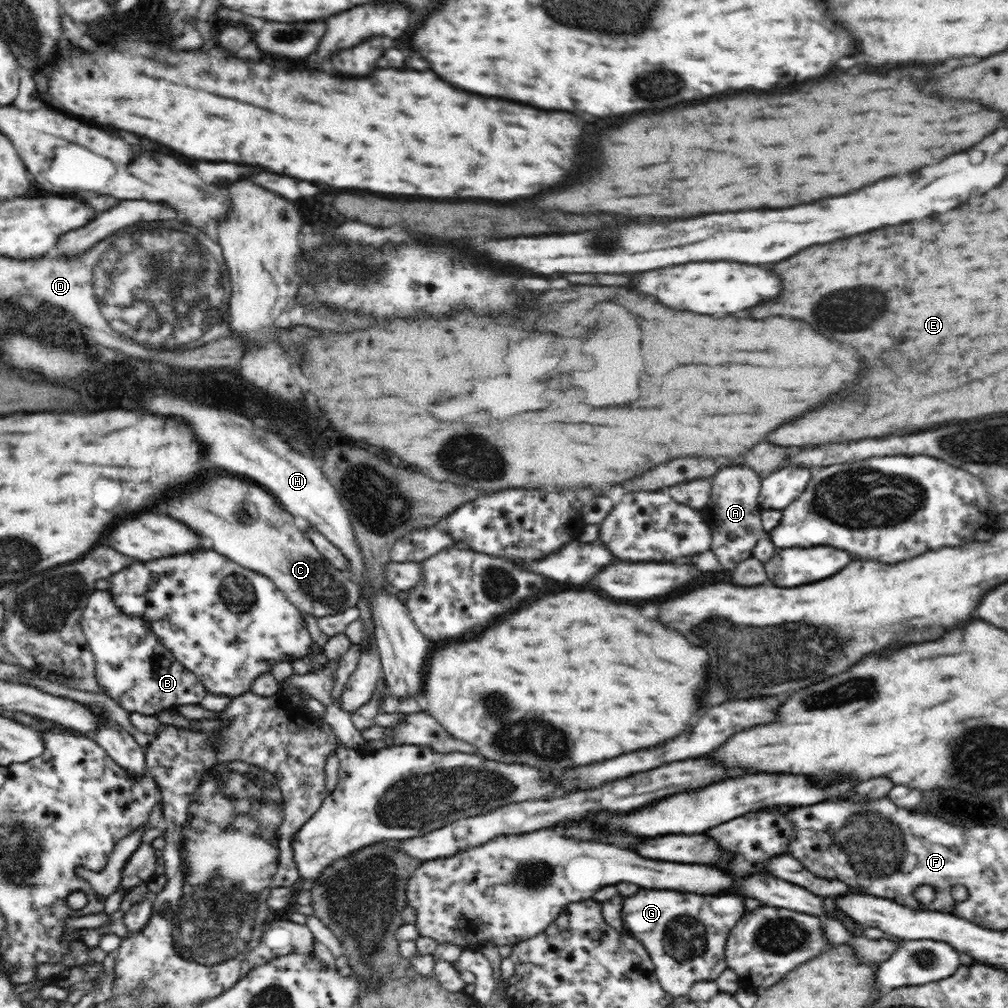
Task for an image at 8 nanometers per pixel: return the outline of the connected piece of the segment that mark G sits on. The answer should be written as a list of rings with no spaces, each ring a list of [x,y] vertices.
[[[639,888],[634,896],[622,896],[622,922],[628,934],[640,940],[654,963],[654,970],[664,991],[673,997],[688,994],[690,987],[698,981],[715,981],[727,968],[726,943],[732,928],[741,919],[744,910],[743,894],[734,889],[718,894],[696,894]]]

